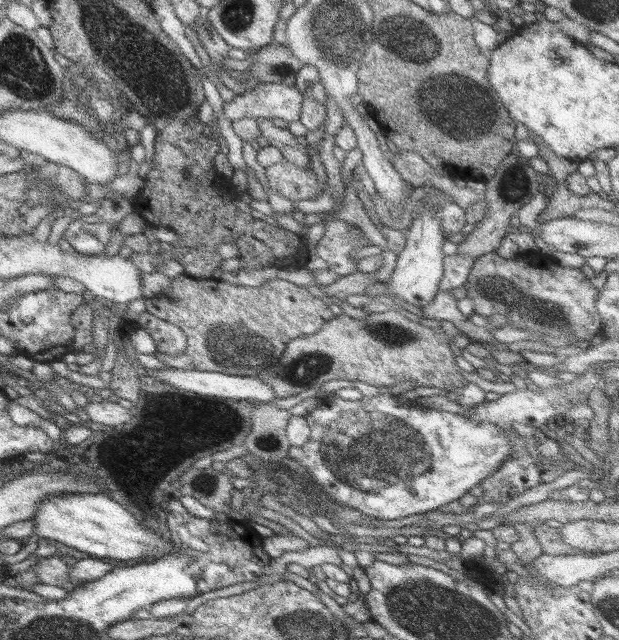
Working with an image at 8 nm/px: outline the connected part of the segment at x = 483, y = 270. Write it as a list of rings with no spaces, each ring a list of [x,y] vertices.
[[[491,252],[474,260],[464,286],[468,296],[473,299],[473,313],[487,318],[491,314],[501,313],[508,316],[515,328],[535,332],[544,339],[536,343],[535,348],[561,348],[577,345],[600,334],[603,328],[595,303],[599,290],[580,271],[571,267],[553,264],[548,267],[533,266],[525,261],[505,259],[498,252]]]

